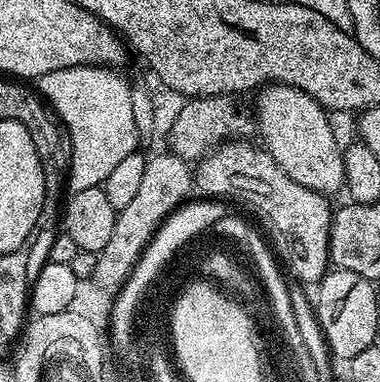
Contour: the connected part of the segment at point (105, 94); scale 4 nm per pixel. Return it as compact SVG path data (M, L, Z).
M82 64L53 70L37 81L37 87L43 91L42 99L69 137L70 164L65 184L71 192L102 186L109 173L140 147L139 131L133 122L132 85L126 84L119 74L110 68Z

